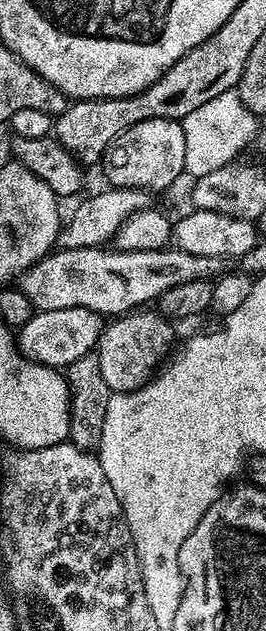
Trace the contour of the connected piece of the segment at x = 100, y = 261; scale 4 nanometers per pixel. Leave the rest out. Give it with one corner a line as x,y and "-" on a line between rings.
58,248
23,272
20,289
35,311
88,308
103,316
129,314
135,308
158,300
166,290
196,280
194,270
198,270
198,266
210,266
210,262
196,262
195,259
196,256
177,248

